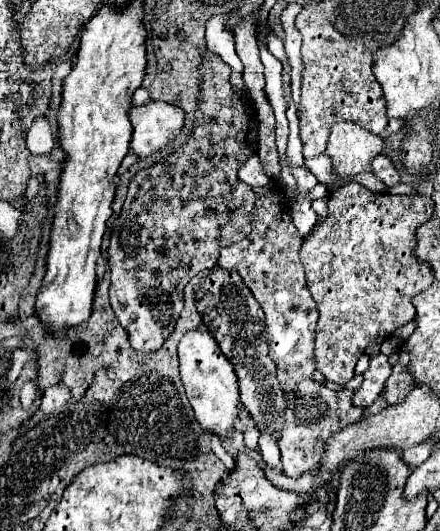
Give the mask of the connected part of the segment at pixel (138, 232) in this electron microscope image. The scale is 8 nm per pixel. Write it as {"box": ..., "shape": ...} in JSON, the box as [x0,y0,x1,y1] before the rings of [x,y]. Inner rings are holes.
{"box":[107,48,257,352],"shape":[[[203,48],[201,58],[201,84],[193,132],[159,164],[143,168],[131,178],[123,210],[115,220],[107,248],[107,262],[111,270],[111,308],[123,330],[129,334],[129,342],[135,352],[155,352],[159,346],[163,346],[175,328],[179,312],[183,310],[185,284],[195,274],[215,268],[221,248],[243,240],[251,232],[251,210],[257,194],[237,178],[237,172],[243,162],[247,162],[247,158],[257,152],[257,112],[249,110],[249,102],[245,110],[243,98],[237,96],[229,80],[233,70],[217,54],[213,54],[209,48]]]}

